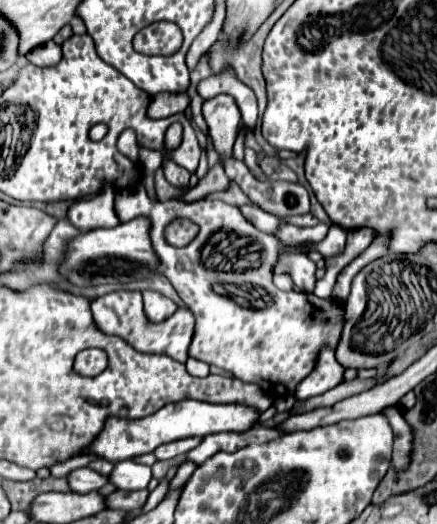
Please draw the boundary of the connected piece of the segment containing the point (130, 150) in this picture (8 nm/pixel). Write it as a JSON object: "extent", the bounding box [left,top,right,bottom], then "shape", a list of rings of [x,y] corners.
{"extent":[117,129,139,162],"shape":[[[126,129],[121,133],[117,138],[117,148],[127,158],[133,158],[133,162],[139,162],[139,147],[134,130]]]}

